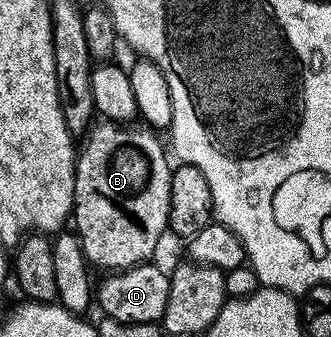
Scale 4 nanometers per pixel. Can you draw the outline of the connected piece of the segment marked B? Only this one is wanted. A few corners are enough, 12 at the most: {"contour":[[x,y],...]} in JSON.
{"contour":[[98,122],[74,158],[84,257],[151,261],[174,166],[147,125]]}

